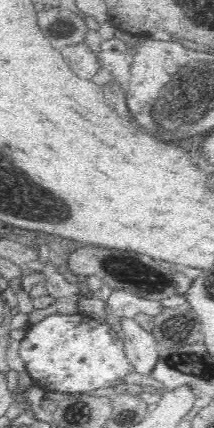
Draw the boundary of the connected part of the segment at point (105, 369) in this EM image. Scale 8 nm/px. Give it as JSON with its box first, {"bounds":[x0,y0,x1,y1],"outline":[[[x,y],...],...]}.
{"bounds":[17,313,131,393],"outline":[[[51,313],[37,323],[29,323],[17,353],[33,385],[53,392],[80,393],[109,387],[131,370],[124,353],[124,340],[119,339],[117,332],[105,320],[97,321],[80,313]]]}

